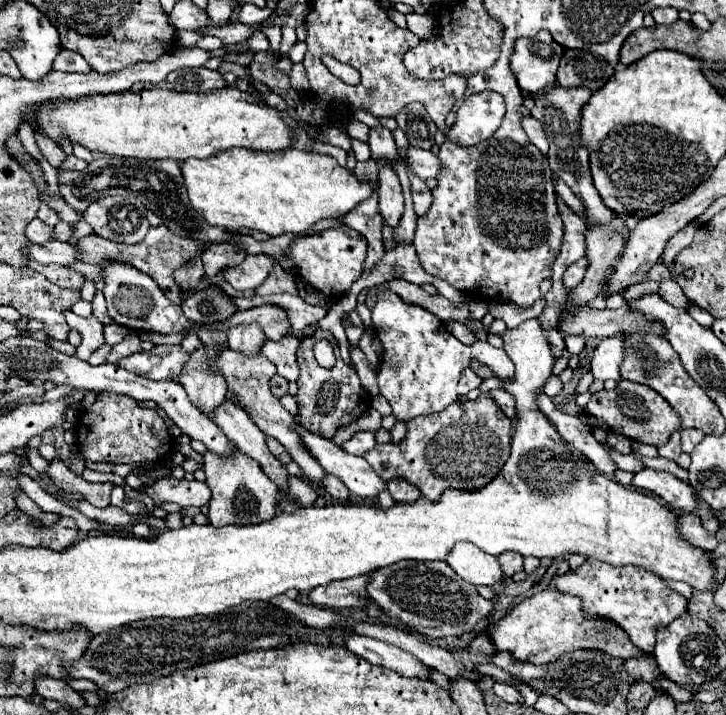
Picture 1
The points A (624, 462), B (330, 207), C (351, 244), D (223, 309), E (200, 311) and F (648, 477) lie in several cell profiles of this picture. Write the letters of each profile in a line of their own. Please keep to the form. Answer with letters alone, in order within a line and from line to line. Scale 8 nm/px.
A
B
C
D E
F

